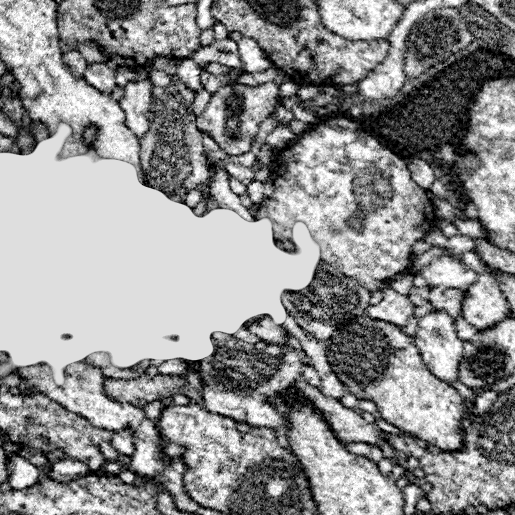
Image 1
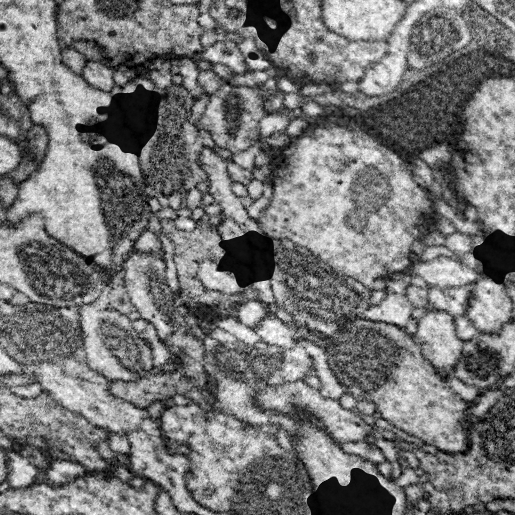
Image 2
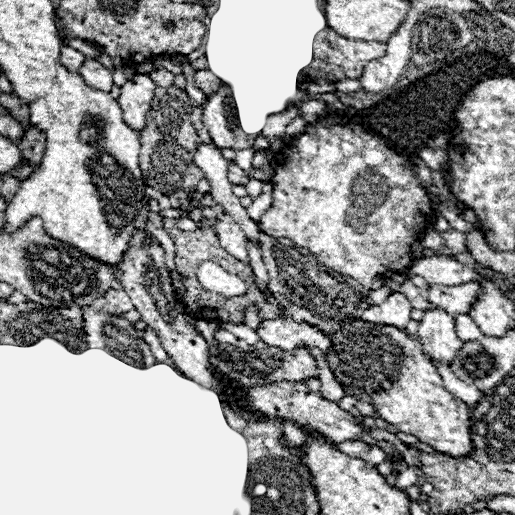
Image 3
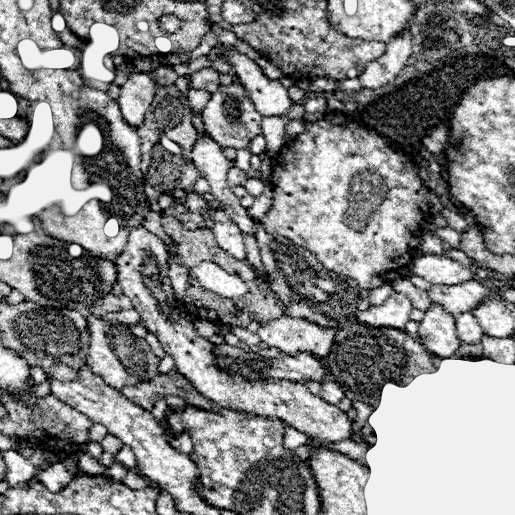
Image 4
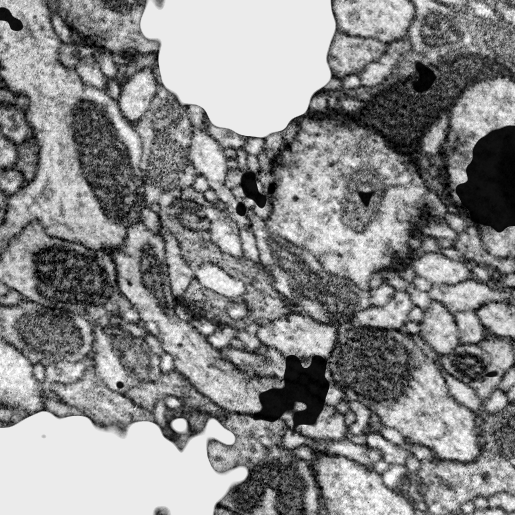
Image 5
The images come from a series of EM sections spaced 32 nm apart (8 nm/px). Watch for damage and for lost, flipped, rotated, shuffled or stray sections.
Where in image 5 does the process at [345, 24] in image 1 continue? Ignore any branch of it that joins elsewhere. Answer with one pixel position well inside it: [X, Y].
[386, 15]

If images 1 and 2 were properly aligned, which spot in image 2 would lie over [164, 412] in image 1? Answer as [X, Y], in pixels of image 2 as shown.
[164, 412]

